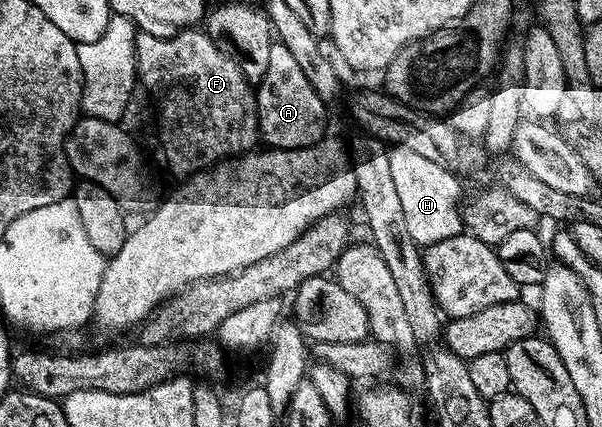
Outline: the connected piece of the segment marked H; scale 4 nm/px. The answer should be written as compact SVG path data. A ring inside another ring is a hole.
M392 145L389 150L389 172L393 172L393 184L397 187L397 197L405 212L405 228L409 228L409 236L413 236L419 247L426 248L464 233L459 202L461 182L441 161L434 162L407 147Z

